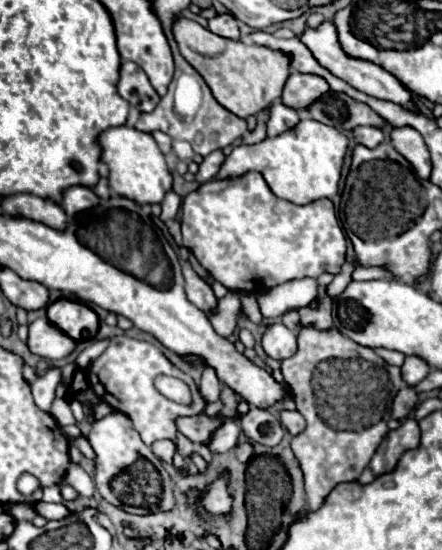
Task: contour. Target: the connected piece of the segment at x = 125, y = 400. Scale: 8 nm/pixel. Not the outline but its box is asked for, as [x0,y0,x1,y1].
[88,336,206,446]

